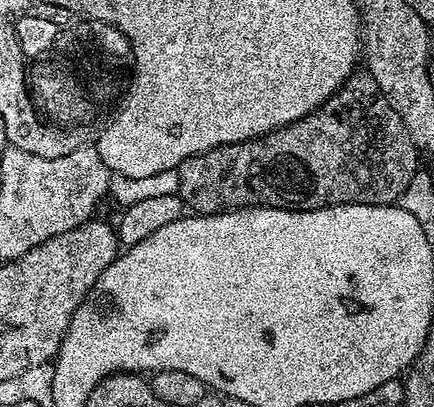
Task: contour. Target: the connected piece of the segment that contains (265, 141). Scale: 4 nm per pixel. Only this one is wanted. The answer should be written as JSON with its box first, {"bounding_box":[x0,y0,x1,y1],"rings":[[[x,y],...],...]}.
{"bounding_box":[178,70,418,216],"rings":[[[357,70],[323,106],[314,109],[306,118],[302,118],[293,124],[287,124],[285,128],[276,128],[273,132],[268,132],[266,135],[259,136],[253,140],[243,140],[237,144],[218,146],[214,150],[203,152],[194,158],[186,158],[186,162],[182,162],[178,169],[180,173],[178,195],[185,209],[189,213],[198,216],[213,216],[219,212],[235,212],[241,208],[254,207],[286,208],[298,212],[309,212],[310,210],[329,208],[339,204],[396,204],[400,199],[402,190],[406,190],[407,184],[410,183],[410,178],[414,178],[414,174],[418,170],[416,148],[418,148],[417,141],[410,138],[402,118],[390,106],[390,102],[382,94],[378,82],[374,82],[374,78],[367,70]]]}

